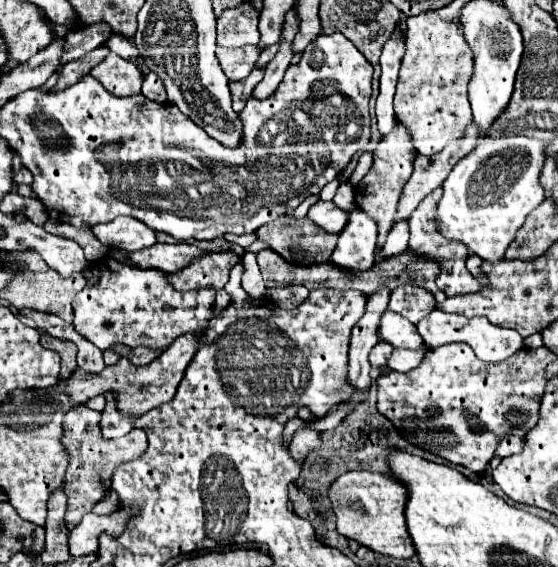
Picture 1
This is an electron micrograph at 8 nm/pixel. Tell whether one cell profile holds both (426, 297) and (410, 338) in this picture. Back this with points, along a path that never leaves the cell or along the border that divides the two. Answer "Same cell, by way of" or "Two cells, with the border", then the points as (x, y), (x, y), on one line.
Two cells, with the border (388, 309), (391, 310), (391, 312), (400, 314), (401, 316), (403, 316), (403, 318), (407, 318), (409, 322), (418, 325)

